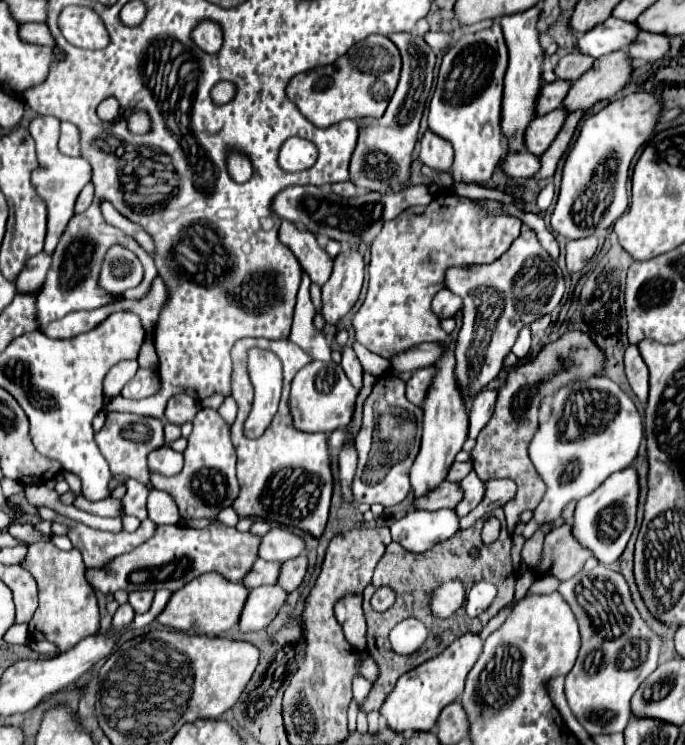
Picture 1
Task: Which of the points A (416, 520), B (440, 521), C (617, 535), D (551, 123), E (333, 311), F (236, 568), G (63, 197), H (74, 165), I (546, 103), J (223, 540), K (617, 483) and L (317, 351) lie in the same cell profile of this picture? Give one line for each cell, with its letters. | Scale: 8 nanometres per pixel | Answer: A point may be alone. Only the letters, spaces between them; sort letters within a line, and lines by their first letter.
A B
C K
D
E
F J
G H
I
L

